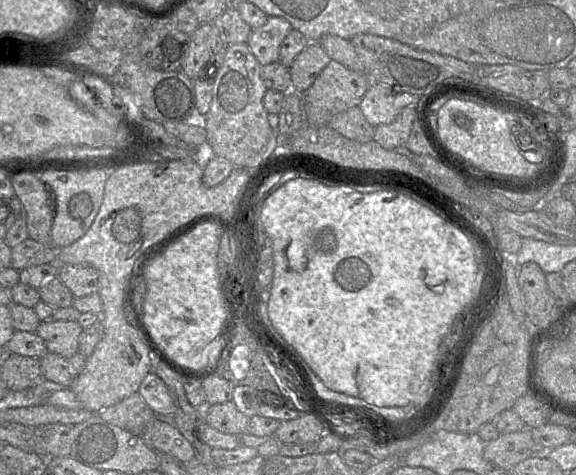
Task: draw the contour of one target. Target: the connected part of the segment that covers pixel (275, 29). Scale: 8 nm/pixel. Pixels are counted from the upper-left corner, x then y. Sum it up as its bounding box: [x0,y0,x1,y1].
[247,16,291,66]

